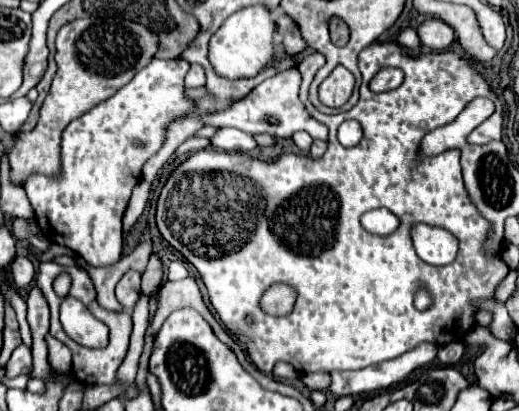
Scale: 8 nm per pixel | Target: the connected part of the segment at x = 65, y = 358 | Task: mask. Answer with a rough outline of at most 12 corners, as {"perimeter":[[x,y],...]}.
{"perimeter":[[47,334],[49,364],[61,372],[71,368],[71,350]]}

